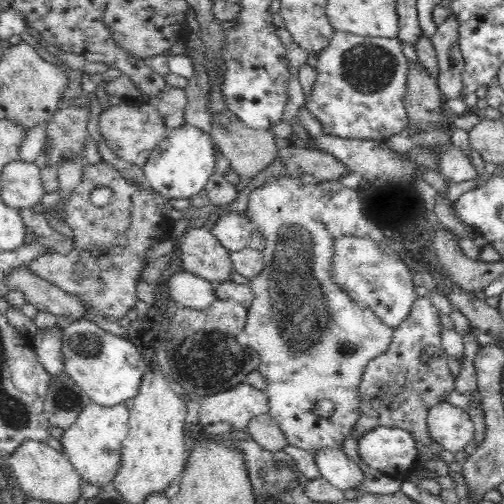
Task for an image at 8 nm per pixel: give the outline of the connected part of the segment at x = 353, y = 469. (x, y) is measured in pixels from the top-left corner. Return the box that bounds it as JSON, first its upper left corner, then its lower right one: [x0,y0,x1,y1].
[314,448,364,490]

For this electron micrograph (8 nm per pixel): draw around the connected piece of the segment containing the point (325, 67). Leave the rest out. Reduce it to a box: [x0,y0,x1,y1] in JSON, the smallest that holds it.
[306,32,410,142]

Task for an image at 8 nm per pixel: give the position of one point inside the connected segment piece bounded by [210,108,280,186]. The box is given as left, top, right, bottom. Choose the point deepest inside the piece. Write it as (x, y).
(250, 151)

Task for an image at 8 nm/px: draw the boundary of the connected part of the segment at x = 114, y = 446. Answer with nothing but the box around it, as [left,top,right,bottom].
[60,404,130,490]

